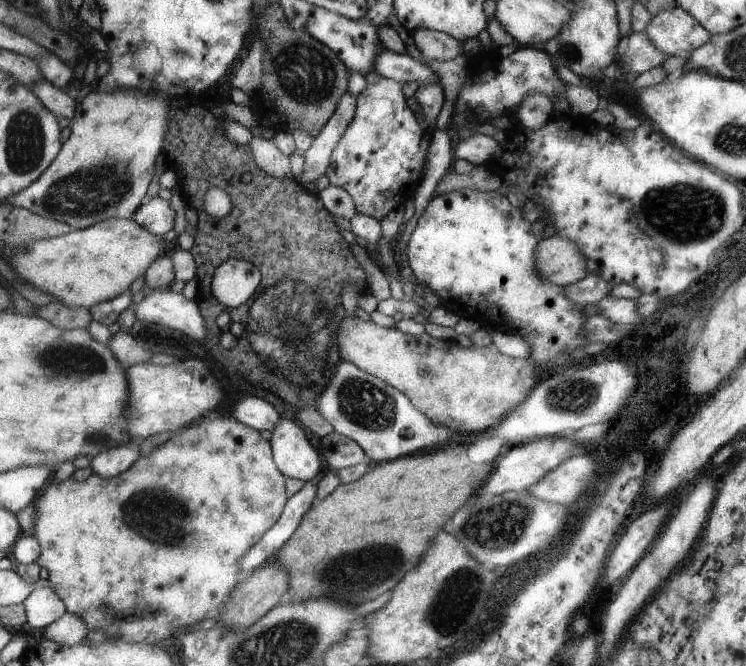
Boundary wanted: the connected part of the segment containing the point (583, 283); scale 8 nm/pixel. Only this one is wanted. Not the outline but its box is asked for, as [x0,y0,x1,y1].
[564,274,612,306]

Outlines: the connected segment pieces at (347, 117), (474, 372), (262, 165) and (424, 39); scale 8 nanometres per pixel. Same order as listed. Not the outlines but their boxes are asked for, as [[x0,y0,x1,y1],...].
[[299,90,357,182],[332,314,536,433],[246,136,292,178],[411,28,462,60]]

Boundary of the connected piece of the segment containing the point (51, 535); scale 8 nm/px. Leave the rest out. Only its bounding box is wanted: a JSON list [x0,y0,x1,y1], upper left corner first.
[32,413,290,645]

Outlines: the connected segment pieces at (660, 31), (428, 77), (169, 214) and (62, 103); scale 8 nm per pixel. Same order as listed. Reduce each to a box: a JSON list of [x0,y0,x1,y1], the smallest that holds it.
[[644,6,711,56],[374,48,439,84],[131,196,176,236],[32,78,77,120]]

